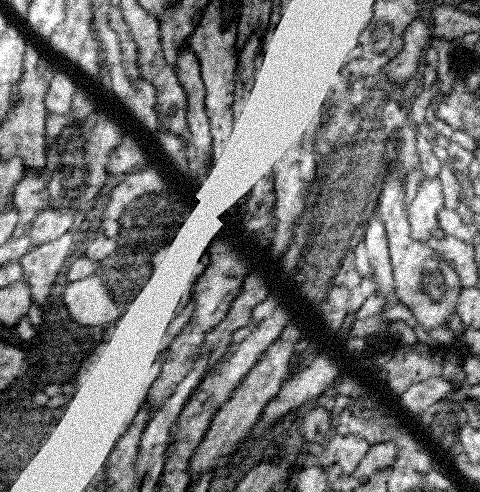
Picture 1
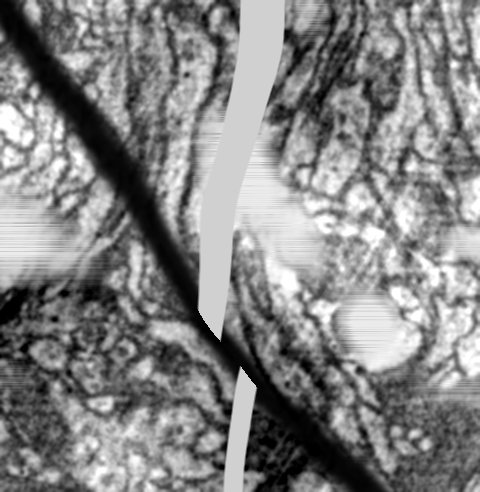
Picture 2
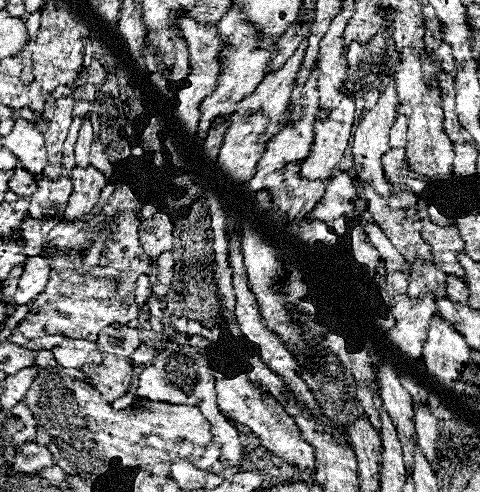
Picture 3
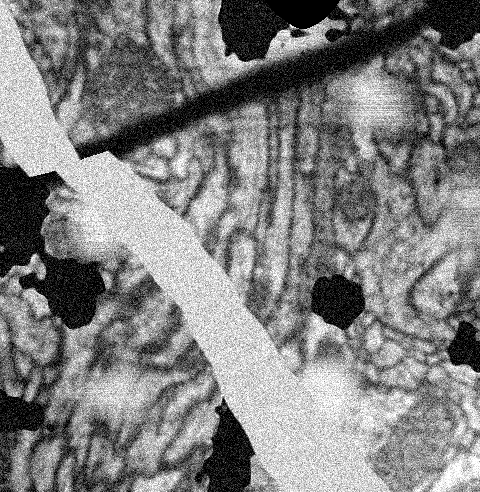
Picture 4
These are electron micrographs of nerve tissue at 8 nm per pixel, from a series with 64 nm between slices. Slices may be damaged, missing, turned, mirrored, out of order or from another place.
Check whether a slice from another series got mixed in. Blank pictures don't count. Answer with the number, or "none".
none

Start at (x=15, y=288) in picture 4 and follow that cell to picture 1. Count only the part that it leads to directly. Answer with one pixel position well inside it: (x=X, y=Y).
(x=80, y=269)

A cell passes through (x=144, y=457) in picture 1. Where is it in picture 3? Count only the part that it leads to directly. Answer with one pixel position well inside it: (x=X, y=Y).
(x=394, y=470)

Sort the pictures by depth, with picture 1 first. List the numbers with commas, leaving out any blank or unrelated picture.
1, 2, 3, 4

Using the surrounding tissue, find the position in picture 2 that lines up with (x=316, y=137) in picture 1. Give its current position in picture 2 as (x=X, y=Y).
(x=126, y=127)

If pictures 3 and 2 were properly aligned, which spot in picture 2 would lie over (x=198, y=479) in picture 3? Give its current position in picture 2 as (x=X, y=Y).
(x=192, y=474)

